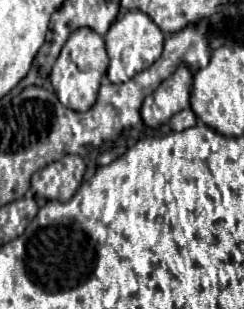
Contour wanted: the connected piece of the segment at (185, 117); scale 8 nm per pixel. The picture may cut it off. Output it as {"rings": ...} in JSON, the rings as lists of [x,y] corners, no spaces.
{"rings":[[[184,109],[184,111],[180,111],[180,113],[176,113],[176,115],[172,117],[170,127],[172,127],[174,131],[184,131],[184,129],[188,129],[188,127],[194,127],[196,121],[198,121],[198,119],[194,117],[194,111],[192,111],[192,109]]]}

